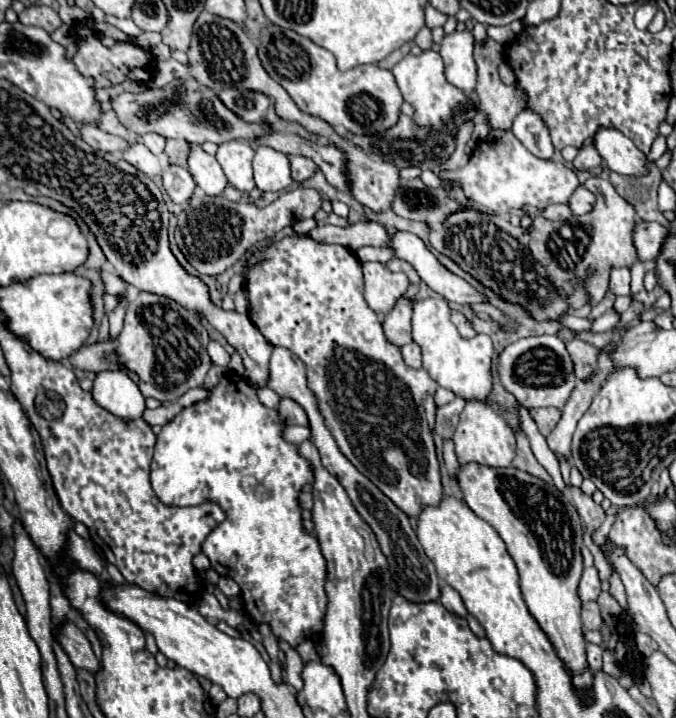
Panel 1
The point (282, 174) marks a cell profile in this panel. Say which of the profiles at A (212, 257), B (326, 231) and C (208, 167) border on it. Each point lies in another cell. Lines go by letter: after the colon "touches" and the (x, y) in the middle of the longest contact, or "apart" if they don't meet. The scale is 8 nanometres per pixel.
A: touches (283, 190)
B: apart
C: apart

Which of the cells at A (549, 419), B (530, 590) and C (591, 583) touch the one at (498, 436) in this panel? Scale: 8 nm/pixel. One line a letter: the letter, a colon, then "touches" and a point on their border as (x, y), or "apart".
A: apart
B: touches (485, 465)
C: apart

